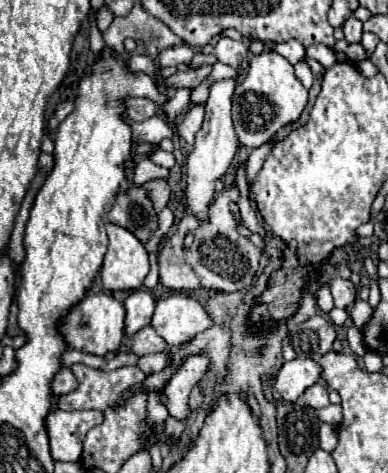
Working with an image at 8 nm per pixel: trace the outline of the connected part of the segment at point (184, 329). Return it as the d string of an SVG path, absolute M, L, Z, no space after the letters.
M171 294L157 302L151 326L167 344L183 346L195 334L207 330L211 326L211 318L199 300L185 294Z

